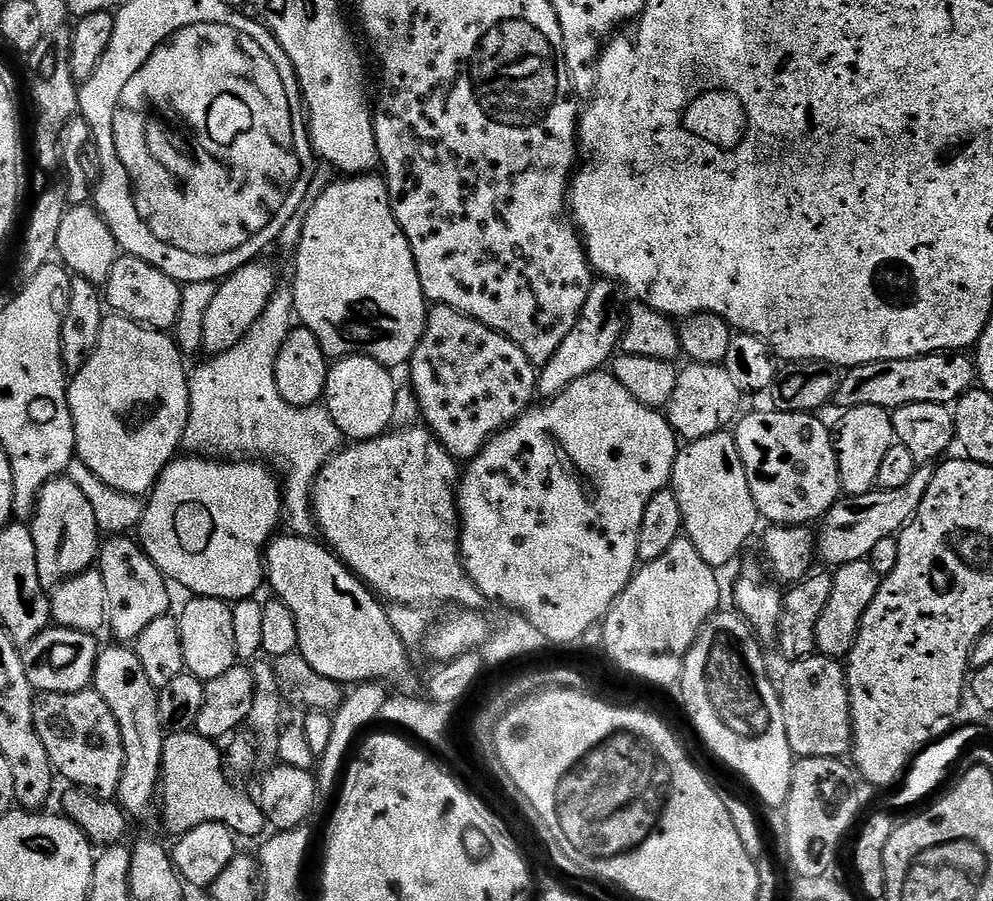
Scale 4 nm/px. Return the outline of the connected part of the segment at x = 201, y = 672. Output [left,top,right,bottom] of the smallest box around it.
[178,596,237,682]

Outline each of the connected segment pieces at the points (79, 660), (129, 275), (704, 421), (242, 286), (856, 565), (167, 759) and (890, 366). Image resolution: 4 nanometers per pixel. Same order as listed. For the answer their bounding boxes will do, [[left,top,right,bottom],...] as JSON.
[[22,626,101,694],[106,254,182,330],[666,363,742,442],[202,262,278,357],[816,559,882,661],[161,731,266,837],[835,352,977,410]]

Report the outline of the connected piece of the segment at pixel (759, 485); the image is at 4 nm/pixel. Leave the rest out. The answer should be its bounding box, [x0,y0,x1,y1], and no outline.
[734,411,842,526]

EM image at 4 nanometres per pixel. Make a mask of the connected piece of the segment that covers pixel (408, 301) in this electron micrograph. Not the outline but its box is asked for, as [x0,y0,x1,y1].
[290,176,430,370]

